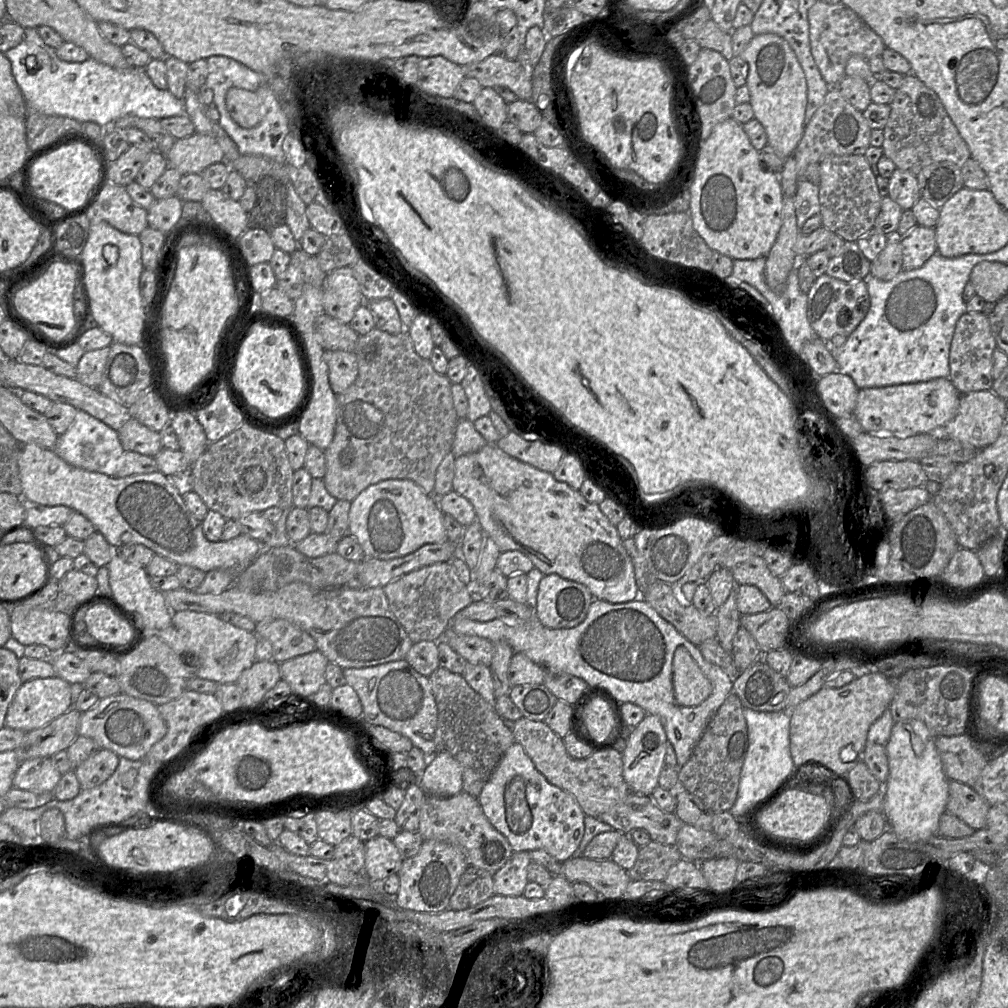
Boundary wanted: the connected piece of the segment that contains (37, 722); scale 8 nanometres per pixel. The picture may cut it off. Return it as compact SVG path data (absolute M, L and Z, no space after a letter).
M53 676L24 682L16 692L6 714L5 726L24 732L41 728L72 708L71 684Z

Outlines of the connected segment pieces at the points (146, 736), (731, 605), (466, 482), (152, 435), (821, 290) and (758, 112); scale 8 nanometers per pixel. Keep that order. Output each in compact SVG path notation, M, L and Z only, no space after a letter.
M122 692L100 698L93 707L81 713L78 735L90 737L101 748L130 760L145 758L151 747L167 732L166 723L156 704Z
M735 587L726 602L716 611L716 639L726 652L732 652L733 638L740 628L740 616L737 607L737 589Z
M486 444L477 452L456 458L453 491L472 504L483 532L495 542L501 552L522 552L544 575L557 574L583 584L594 599L619 604L639 597L634 565L616 526L610 523L598 504L588 502L579 491L565 482L557 481L552 473L511 457L496 444Z
M134 418L118 430L118 436L124 451L155 457L163 449L159 432L152 431Z
M825 273L816 279L807 296L810 324L817 336L824 341L830 341L835 335L848 337L870 308L870 297L864 280L845 282Z
M773 33L754 35L740 57L748 64L746 85L754 118L763 125L768 144L779 157L787 159L805 130L807 82L804 71L788 42Z

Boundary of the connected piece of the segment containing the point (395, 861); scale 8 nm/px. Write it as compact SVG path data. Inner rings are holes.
M377 835L365 842L364 872L371 881L398 874L403 859L393 840Z

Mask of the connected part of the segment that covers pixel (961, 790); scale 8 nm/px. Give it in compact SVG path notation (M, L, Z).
M949 781L949 798L946 811L957 816L975 830L986 828L989 803L971 786Z

